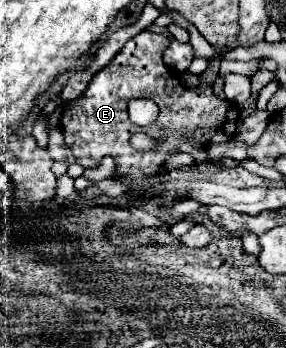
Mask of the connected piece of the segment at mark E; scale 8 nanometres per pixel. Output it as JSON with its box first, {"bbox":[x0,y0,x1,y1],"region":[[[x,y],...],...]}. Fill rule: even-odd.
{"bbox":[61,31,240,199],"region":[[[142,31],[132,37],[112,63],[94,75],[82,99],[72,103],[61,118],[64,141],[84,169],[98,167],[100,161],[110,155],[116,161],[114,177],[122,179],[128,189],[134,185],[146,185],[142,191],[136,191],[144,199],[150,199],[158,191],[158,183],[154,183],[152,177],[166,171],[168,157],[176,155],[182,143],[188,141],[206,147],[226,143],[236,135],[236,123],[240,117],[238,107],[228,99],[216,97],[210,85],[204,85],[198,91],[188,91],[182,87],[178,75],[172,75],[172,71],[162,61],[166,47],[168,37],[156,35],[152,31]],[[130,99],[152,99],[160,107],[158,119],[148,127],[134,125],[128,119]],[[136,131],[160,139],[160,147],[156,151],[134,151],[130,145],[130,135]]]}

